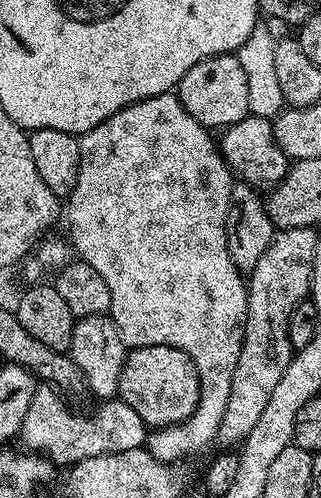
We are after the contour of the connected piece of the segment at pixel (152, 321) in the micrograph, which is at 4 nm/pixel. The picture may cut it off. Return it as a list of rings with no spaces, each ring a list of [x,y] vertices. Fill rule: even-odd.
[[[166,93],[144,99],[138,103],[127,105],[119,109],[107,121],[95,125],[95,129],[80,136],[81,164],[79,165],[79,181],[75,181],[75,189],[67,200],[67,215],[69,211],[69,235],[71,247],[79,254],[80,262],[91,265],[103,281],[107,281],[107,290],[111,292],[111,305],[108,314],[114,325],[119,329],[119,337],[125,342],[126,348],[150,347],[151,345],[167,345],[187,353],[197,370],[201,382],[199,405],[195,405],[195,413],[187,417],[185,423],[178,423],[176,427],[162,427],[154,430],[147,439],[147,449],[160,463],[176,464],[176,459],[185,459],[188,455],[197,455],[210,442],[217,438],[217,430],[223,421],[223,413],[227,410],[227,399],[231,397],[231,377],[235,377],[235,365],[239,361],[241,342],[245,336],[245,318],[247,317],[247,290],[246,280],[242,272],[237,270],[231,261],[229,252],[229,233],[227,230],[227,216],[229,205],[233,201],[233,185],[235,176],[225,164],[218,144],[212,139],[210,128],[204,127],[181,104],[176,94]]]

